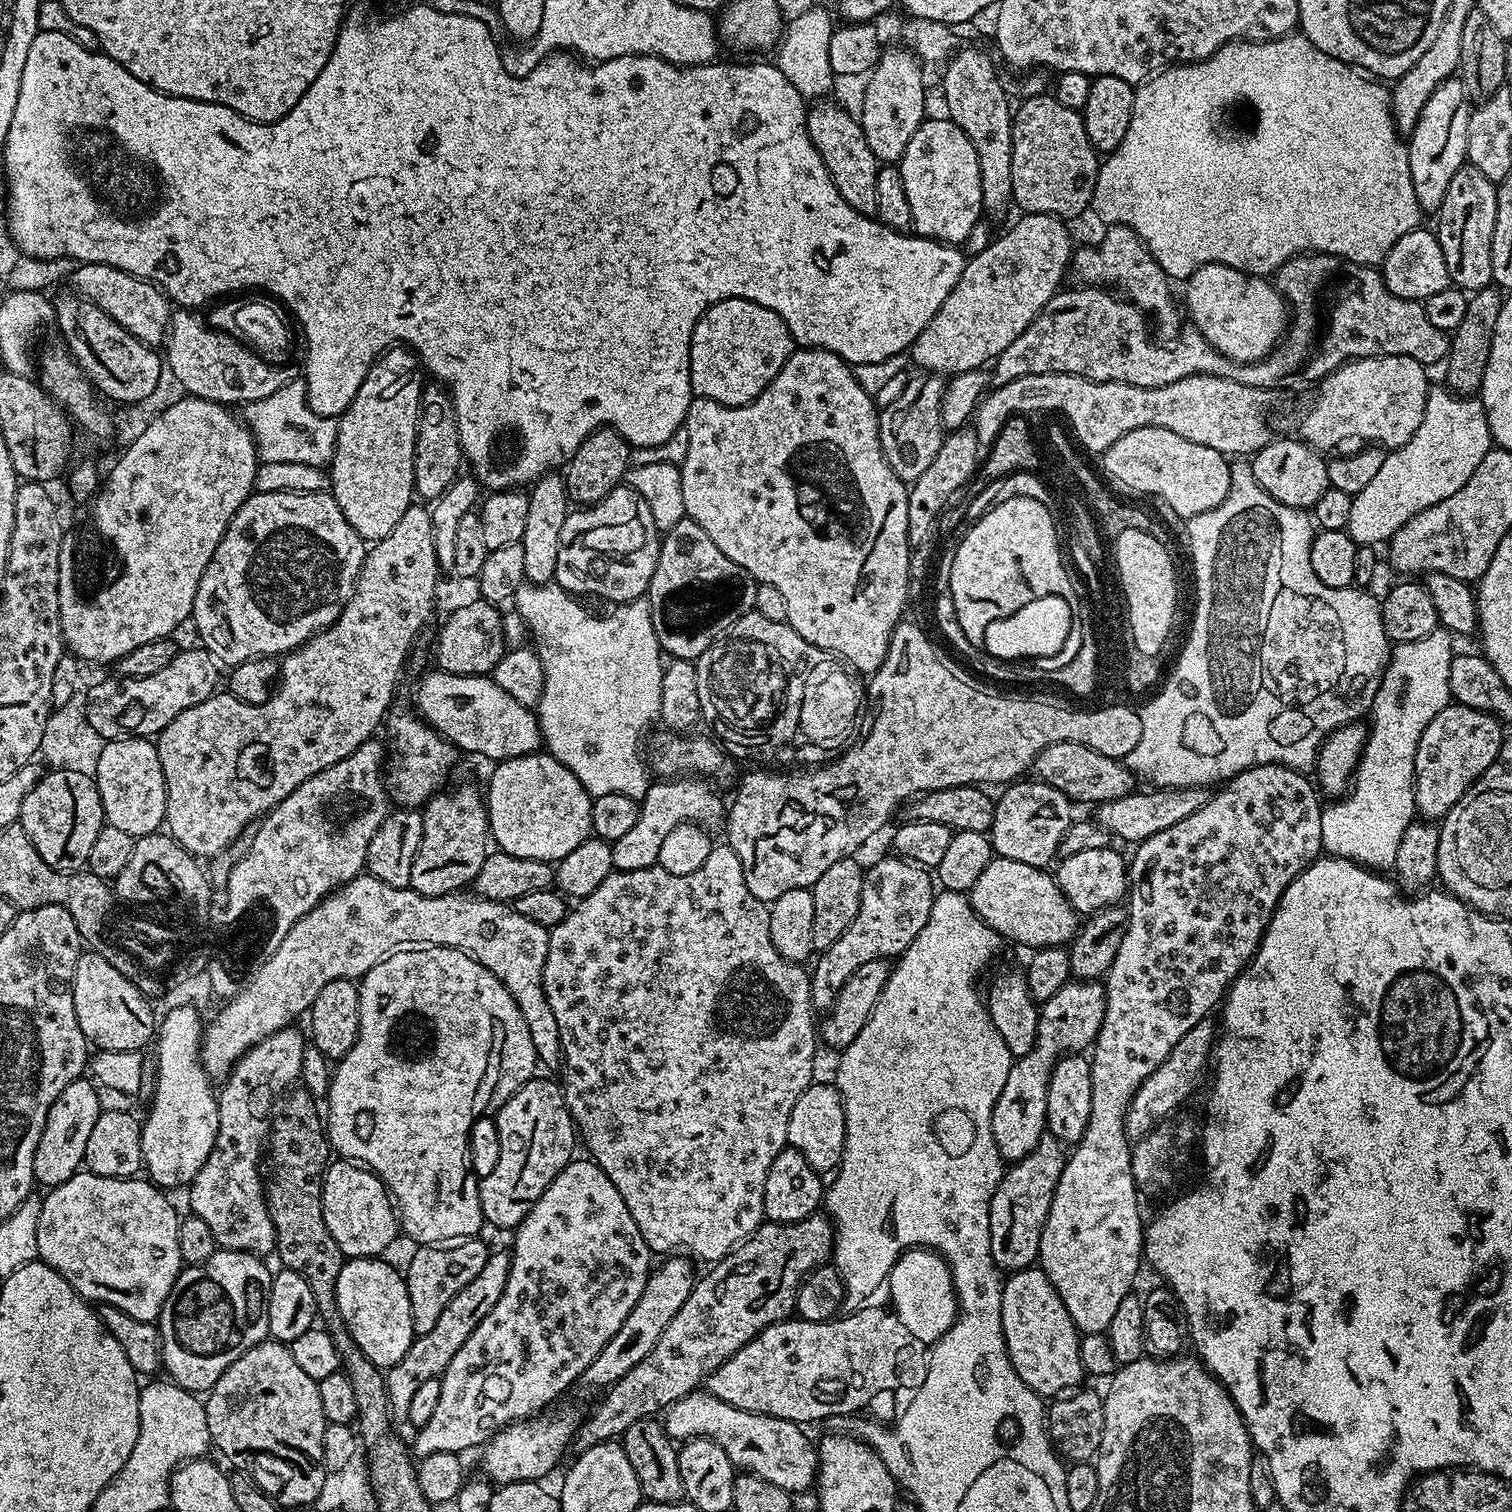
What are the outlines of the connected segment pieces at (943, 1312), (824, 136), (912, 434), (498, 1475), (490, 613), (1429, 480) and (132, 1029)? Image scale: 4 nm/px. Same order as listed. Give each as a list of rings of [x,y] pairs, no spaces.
[[[919,1248],[911,1256],[900,1261],[893,1272],[891,1295],[895,1306],[900,1308],[908,1330],[918,1341],[940,1340],[959,1315],[959,1304],[953,1288],[952,1270],[946,1259],[933,1249]]]
[[[820,98],[816,105],[808,108],[808,137],[818,150],[830,178],[834,178],[834,186],[838,186],[838,194],[854,206],[864,216],[876,216],[878,202],[878,170],[880,164],[874,150],[866,142],[866,134],[862,130],[859,119],[855,115],[848,116],[844,108],[831,104],[831,99]]]
[[[928,374],[923,378],[925,380],[909,379],[906,390],[902,390],[902,394],[898,394],[898,398],[894,398],[894,402],[890,402],[890,406],[886,406],[880,412],[882,454],[886,462],[890,462],[890,470],[894,470],[894,474],[898,474],[898,478],[905,482],[915,482],[918,478],[922,478],[923,472],[929,468],[930,462],[934,462],[934,457],[938,455],[938,450],[944,444],[946,435],[944,419],[940,413],[946,387],[945,377],[940,374]]]
[[[568,1408],[565,1412],[556,1412],[553,1416],[548,1416],[549,1414],[537,1414],[526,1420],[517,1420],[514,1424],[507,1424],[505,1428],[502,1429],[501,1432],[496,1432],[492,1435],[492,1439],[488,1441],[487,1444],[483,1445],[482,1453],[484,1452],[484,1457],[481,1458],[480,1464],[484,1467],[483,1475],[487,1477],[489,1481],[493,1485],[499,1486],[501,1484],[513,1484],[514,1482],[518,1482],[519,1480],[535,1480],[537,1482],[543,1481],[545,1478],[543,1476],[548,1476],[552,1471],[556,1468],[556,1463],[559,1462],[560,1459],[564,1456],[564,1451],[569,1447],[570,1449],[573,1447],[575,1438],[576,1438],[576,1430],[579,1428],[582,1416],[581,1413],[576,1413],[574,1409]]]
[[[473,598],[454,609],[445,620],[436,638],[435,664],[441,671],[459,676],[489,675],[506,651],[501,628],[501,609],[488,600]]]
[[[1444,386],[1433,387],[1428,394],[1426,414],[1422,414],[1422,426],[1414,430],[1410,442],[1406,442],[1401,448],[1391,449],[1385,455],[1377,476],[1357,496],[1352,497],[1349,522],[1346,527],[1348,535],[1360,546],[1376,544],[1379,540],[1381,542],[1391,540],[1398,529],[1406,526],[1410,518],[1414,518],[1414,514],[1442,502],[1442,498],[1450,498],[1450,494],[1458,494],[1458,490],[1462,490],[1462,486],[1470,482],[1474,470],[1478,470],[1478,462],[1486,458],[1492,447],[1494,441],[1490,434],[1483,402],[1479,398],[1457,395]]]
[[[81,951],[72,979],[74,1010],[84,1039],[93,1049],[136,1051],[146,1049],[158,1028],[158,1016],[152,1013],[149,997],[141,994],[100,952]]]

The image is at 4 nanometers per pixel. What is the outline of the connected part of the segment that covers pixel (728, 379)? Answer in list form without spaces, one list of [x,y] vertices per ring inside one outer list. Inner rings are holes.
[[[724,299],[712,304],[703,312],[691,334],[690,368],[693,395],[697,399],[716,401],[732,408],[746,405],[760,396],[795,350],[796,343],[786,322],[769,307],[760,306],[750,299]]]

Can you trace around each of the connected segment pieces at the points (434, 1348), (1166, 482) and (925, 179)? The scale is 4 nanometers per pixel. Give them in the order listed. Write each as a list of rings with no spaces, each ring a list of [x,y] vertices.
[[[493,1251],[486,1266],[482,1266],[482,1270],[475,1276],[474,1282],[470,1282],[470,1286],[458,1290],[458,1294],[450,1298],[450,1306],[442,1310],[438,1322],[434,1322],[434,1330],[430,1334],[416,1336],[410,1350],[406,1350],[402,1362],[387,1369],[384,1381],[388,1391],[388,1406],[397,1417],[407,1417],[410,1402],[414,1399],[418,1386],[422,1386],[422,1382],[430,1382],[443,1376],[454,1354],[458,1354],[458,1350],[466,1346],[466,1338],[474,1334],[474,1326],[478,1326],[478,1322],[482,1322],[482,1318],[486,1318],[486,1314],[494,1310],[498,1298],[502,1298],[502,1290],[506,1290],[506,1278],[510,1274],[511,1265],[512,1257],[507,1251]]]
[[[1139,428],[1130,430],[1130,434],[1122,434],[1114,446],[1110,446],[1102,454],[1104,468],[1120,484],[1125,484],[1132,492],[1145,492],[1148,496],[1157,496],[1168,503],[1168,508],[1176,516],[1187,518],[1197,516],[1206,510],[1214,510],[1222,498],[1230,490],[1230,474],[1232,464],[1229,457],[1218,450],[1210,450],[1210,446],[1198,446],[1198,442],[1190,442],[1174,434],[1174,430],[1162,430],[1161,428]]]
[[[925,119],[918,126],[914,138],[910,138],[904,156],[898,161],[898,167],[902,182],[906,186],[906,198],[910,198],[910,214],[915,235],[924,236],[927,240],[938,240],[941,244],[963,245],[974,224],[982,220],[984,212],[984,191],[978,170],[978,154],[974,154],[970,138],[966,138],[964,131],[952,120]]]

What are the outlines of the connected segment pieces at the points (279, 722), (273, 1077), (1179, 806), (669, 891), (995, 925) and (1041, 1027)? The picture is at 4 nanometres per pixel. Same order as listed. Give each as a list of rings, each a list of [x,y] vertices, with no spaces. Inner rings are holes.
[[[413,502],[408,507],[406,514],[398,518],[398,526],[386,534],[386,538],[375,541],[367,549],[364,557],[364,565],[360,567],[360,573],[356,579],[356,588],[352,592],[352,597],[344,603],[344,609],[340,611],[340,617],[326,629],[323,629],[311,638],[304,641],[299,648],[287,653],[283,657],[280,669],[280,679],[273,691],[272,696],[264,704],[250,706],[246,702],[238,702],[238,698],[227,694],[217,694],[206,698],[198,706],[190,706],[174,722],[170,722],[155,737],[154,743],[158,750],[158,762],[162,762],[162,774],[166,778],[166,821],[167,835],[185,848],[191,856],[205,858],[204,856],[220,856],[240,835],[244,832],[244,827],[253,820],[259,821],[261,817],[272,811],[277,804],[290,795],[295,788],[302,786],[314,774],[334,766],[334,762],[342,762],[358,746],[362,746],[367,740],[373,739],[377,735],[376,727],[385,723],[386,717],[393,707],[392,695],[396,692],[396,683],[400,680],[400,671],[404,668],[404,663],[408,660],[408,651],[412,648],[412,643],[416,640],[416,635],[424,628],[424,623],[432,616],[432,607],[436,604],[436,587],[440,584],[442,573],[438,566],[438,558],[434,554],[434,526],[432,525],[432,513],[423,503]]]
[[[296,1026],[283,1028],[249,1048],[221,1083],[225,1084],[221,1088],[219,1085],[218,1138],[214,1150],[210,1150],[210,1158],[206,1158],[202,1170],[198,1170],[187,1193],[191,1215],[202,1218],[210,1226],[221,1249],[249,1252],[261,1258],[275,1249],[276,1235],[268,1213],[262,1161],[266,1156],[271,1108],[280,1095],[281,1099],[286,1090],[301,1079],[306,1036],[298,1029]]]
[[[1156,786],[1153,788],[1156,788],[1153,792],[1133,790],[1117,800],[1107,800],[1095,809],[1095,822],[1112,838],[1121,836],[1122,839],[1129,840],[1129,845],[1135,846],[1154,834],[1162,834],[1162,830],[1182,822],[1182,818],[1190,818],[1190,814],[1202,810],[1202,806],[1206,806],[1210,795],[1209,789],[1204,786],[1186,786],[1185,788]]]
[[[727,846],[713,847],[712,853],[706,858],[706,862],[702,862],[702,866],[698,866],[698,870],[681,876],[666,874],[666,870],[662,870],[658,866],[643,868],[642,870],[630,870],[629,872],[613,870],[606,878],[606,882],[602,882],[602,886],[598,886],[598,890],[594,890],[594,894],[583,897],[577,904],[580,905],[577,908],[575,905],[569,911],[566,919],[558,922],[558,926],[554,926],[549,931],[548,953],[544,967],[546,998],[550,1002],[550,1010],[554,1010],[554,1018],[558,1022],[562,1073],[564,1072],[562,1087],[568,1112],[572,1115],[579,1135],[582,1137],[582,1144],[588,1147],[587,1155],[595,1160],[596,1165],[606,1174],[606,1178],[610,1178],[610,1182],[614,1182],[614,1190],[618,1190],[618,1194],[622,1194],[622,1202],[626,1202],[626,1210],[630,1210],[634,1222],[638,1222],[638,1230],[649,1250],[656,1254],[659,1254],[659,1252],[664,1252],[660,1254],[681,1252],[692,1258],[701,1256],[702,1259],[708,1260],[707,1262],[715,1262],[724,1256],[729,1256],[738,1245],[743,1244],[752,1233],[760,1229],[761,1224],[765,1223],[764,1191],[766,1190],[766,1174],[770,1170],[770,1162],[774,1158],[778,1158],[780,1151],[787,1145],[788,1119],[790,1118],[790,1110],[794,1110],[794,1102],[798,1102],[802,1090],[806,1090],[808,1085],[813,1083],[812,1059],[816,1056],[818,1028],[814,1020],[812,1024],[812,1015],[814,1015],[812,977],[807,971],[803,972],[802,969],[804,968],[799,963],[785,960],[775,948],[774,942],[770,938],[769,905],[761,902],[758,898],[754,898],[754,894],[750,894],[750,890],[746,886],[746,874],[742,874],[742,862],[738,862],[738,854],[734,854],[734,850]],[[640,1052],[656,1052],[656,1056],[652,1056],[652,1060],[644,1060],[644,1056],[640,1056]],[[660,1052],[664,1052],[664,1072],[660,1072]],[[640,1064],[656,1064],[656,1068],[640,1068]]]
[[[993,858],[986,870],[982,870],[978,882],[974,882],[970,899],[972,909],[982,922],[986,922],[986,926],[993,928],[1005,941],[1013,940],[1016,944],[1025,944],[1028,950],[1067,945],[1078,931],[1078,913],[1072,909],[1070,902],[1056,885],[1055,875],[1042,868],[1026,866],[1026,862],[1014,862],[1014,858]]]
[[[1071,979],[1054,994],[1054,998],[1043,1001],[1039,1005],[1037,1018],[1037,1037],[1034,1038],[1033,1049],[1025,1056],[1017,1056],[1010,1066],[1010,1074],[1006,1074],[1006,1086],[1002,1086],[1002,1094],[998,1094],[998,1102],[992,1108],[992,1133],[996,1145],[1000,1148],[1000,1158],[1005,1162],[1015,1162],[1026,1158],[1030,1150],[1046,1135],[1046,1094],[1052,1067],[1069,1054],[1080,1054],[1096,1043],[1096,1035],[1102,1026],[1102,1018],[1106,1014],[1106,994],[1104,984],[1097,980]]]

